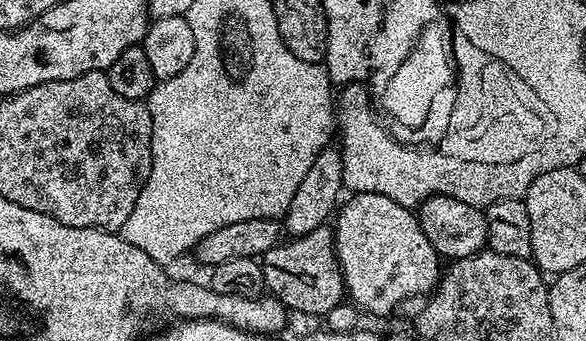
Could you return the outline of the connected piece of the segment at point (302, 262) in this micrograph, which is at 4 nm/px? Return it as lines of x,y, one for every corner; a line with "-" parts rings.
325,226
318,230
310,230
310,234
297,236
287,242
278,243
269,252
264,253
260,266
264,275
264,287
276,299
281,300
285,308
323,318
327,312
334,310
334,306
342,303
346,296
344,271
341,270
340,260
336,256
336,238
333,229

